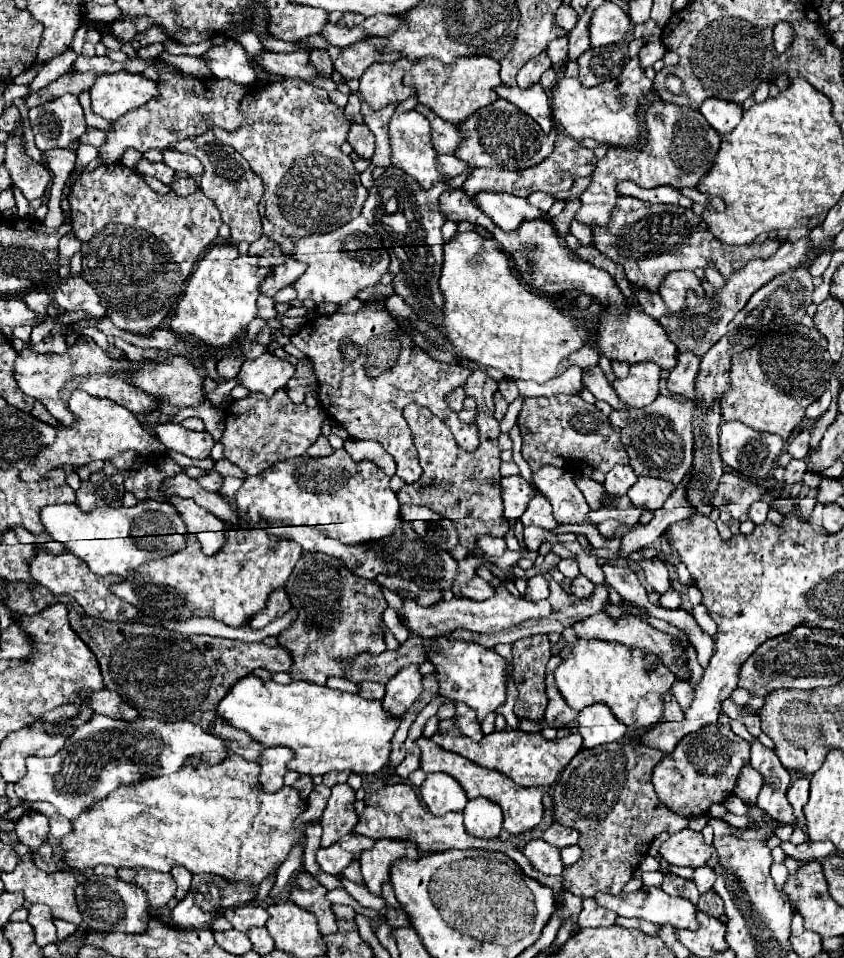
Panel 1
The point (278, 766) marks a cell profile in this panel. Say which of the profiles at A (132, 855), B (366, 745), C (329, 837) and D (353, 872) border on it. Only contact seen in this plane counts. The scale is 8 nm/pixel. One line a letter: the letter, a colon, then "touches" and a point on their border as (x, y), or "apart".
A: touches (261, 787)
B: touches (287, 748)
C: apart
D: apart

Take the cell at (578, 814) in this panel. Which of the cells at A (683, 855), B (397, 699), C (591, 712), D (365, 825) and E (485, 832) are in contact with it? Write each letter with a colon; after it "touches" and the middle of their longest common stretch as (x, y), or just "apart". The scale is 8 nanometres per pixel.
A: touches (679, 831)
B: apart
C: touches (602, 744)
D: touches (567, 888)
E: apart

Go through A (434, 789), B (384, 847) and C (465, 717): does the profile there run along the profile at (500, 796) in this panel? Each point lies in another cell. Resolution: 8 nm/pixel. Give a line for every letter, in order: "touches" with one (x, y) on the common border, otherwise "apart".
A: touches (453, 778)
B: apart
C: apart

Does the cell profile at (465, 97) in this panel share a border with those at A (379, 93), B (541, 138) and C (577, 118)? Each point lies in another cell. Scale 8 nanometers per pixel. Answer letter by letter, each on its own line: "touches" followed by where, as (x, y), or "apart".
A: touches (408, 85)
B: touches (476, 110)
C: apart

